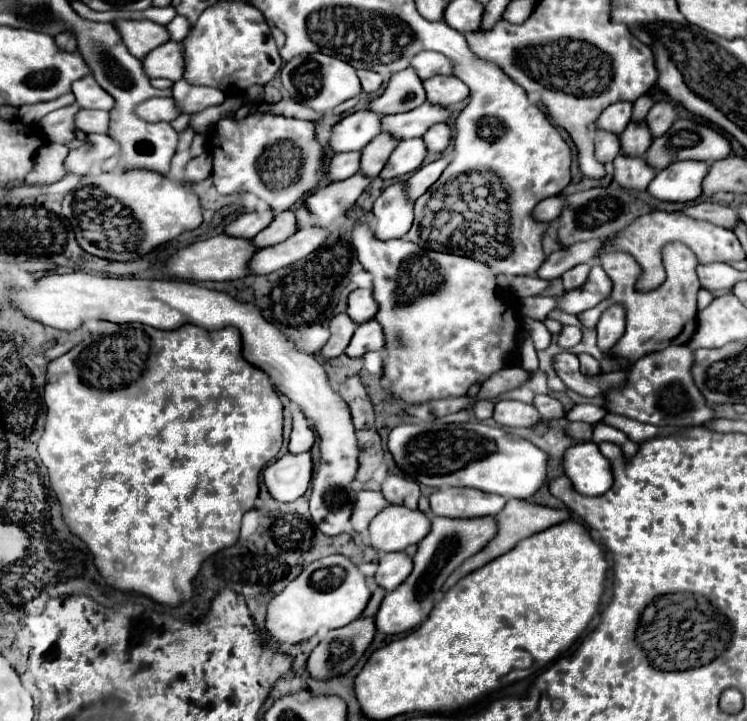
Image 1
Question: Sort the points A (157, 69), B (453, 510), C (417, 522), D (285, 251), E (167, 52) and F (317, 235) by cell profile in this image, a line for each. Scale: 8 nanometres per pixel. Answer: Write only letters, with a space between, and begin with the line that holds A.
A E
B
C
D F

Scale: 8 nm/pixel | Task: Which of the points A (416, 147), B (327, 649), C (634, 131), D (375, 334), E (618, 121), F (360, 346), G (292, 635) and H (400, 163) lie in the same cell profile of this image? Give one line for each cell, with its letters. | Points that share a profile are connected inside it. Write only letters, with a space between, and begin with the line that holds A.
A H
B
C
D F
E
G

